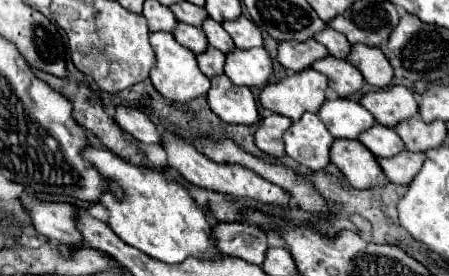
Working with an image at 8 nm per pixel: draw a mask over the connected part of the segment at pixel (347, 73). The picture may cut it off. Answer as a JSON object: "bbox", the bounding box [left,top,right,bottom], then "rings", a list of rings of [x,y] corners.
{"bbox":[312,56,364,98],"rings":[[[326,56],[322,60],[316,60],[312,64],[312,68],[322,72],[328,78],[330,88],[334,88],[340,98],[346,98],[346,96],[358,92],[364,84],[364,78],[360,76],[360,72],[356,68],[352,68],[352,64],[348,64],[342,58]]]}

